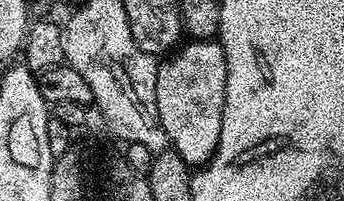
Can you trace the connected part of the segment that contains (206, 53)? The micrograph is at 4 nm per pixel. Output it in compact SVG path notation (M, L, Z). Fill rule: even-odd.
M216 39L193 40L186 48L178 47L158 63L155 99L159 122L166 131L168 147L176 151L186 164L204 166L217 153L226 90L227 58Z

